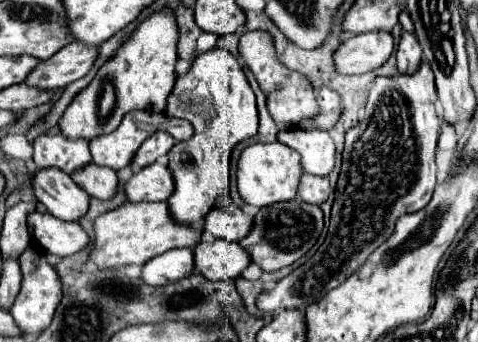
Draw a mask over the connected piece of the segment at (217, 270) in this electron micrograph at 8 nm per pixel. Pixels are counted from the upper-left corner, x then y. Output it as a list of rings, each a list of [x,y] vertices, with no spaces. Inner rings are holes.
[[[217,238],[195,248],[195,268],[207,280],[235,280],[249,264],[249,254],[235,242]]]

